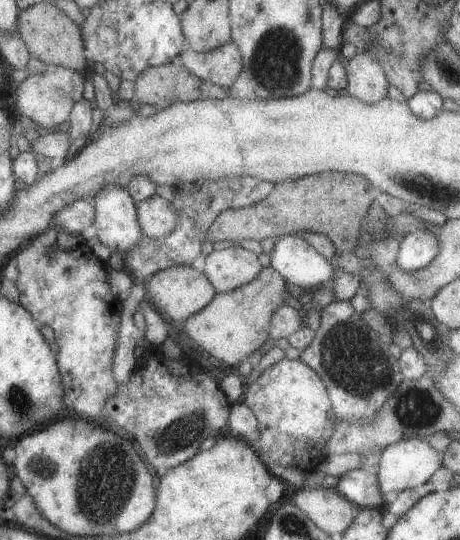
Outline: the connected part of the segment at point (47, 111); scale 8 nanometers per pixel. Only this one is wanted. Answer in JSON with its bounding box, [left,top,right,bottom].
[16,66,89,131]

